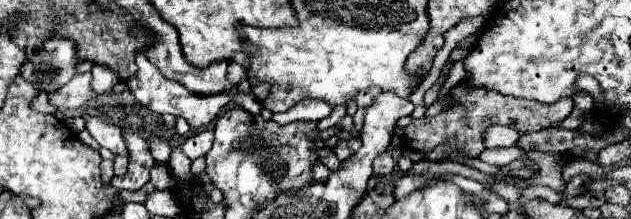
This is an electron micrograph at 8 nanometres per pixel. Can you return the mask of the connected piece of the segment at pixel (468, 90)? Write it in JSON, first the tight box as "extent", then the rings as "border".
{"extent":[404,83,574,157],"border":[[[466,83],[454,85],[450,91],[450,99],[454,103],[450,107],[446,107],[442,113],[438,113],[436,117],[420,117],[420,119],[414,119],[410,125],[404,127],[406,147],[420,151],[420,153],[428,153],[438,143],[450,141],[454,147],[458,147],[458,149],[462,147],[466,155],[478,157],[484,151],[482,133],[488,125],[500,123],[500,125],[508,125],[512,129],[518,129],[522,133],[532,133],[532,131],[540,131],[540,129],[550,127],[552,123],[562,121],[574,107],[570,97],[558,99],[556,103],[538,103],[538,101],[520,99],[520,97],[506,97],[506,95],[500,95],[500,93],[486,89],[486,87],[480,87],[480,89],[468,87]]]}

